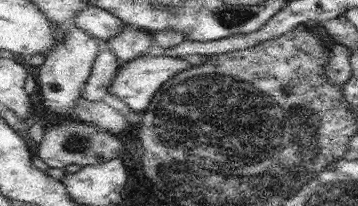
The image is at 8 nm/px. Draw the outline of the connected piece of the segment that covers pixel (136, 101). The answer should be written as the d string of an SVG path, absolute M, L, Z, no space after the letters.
M142 54L142 56L136 56L132 58L130 62L124 62L120 64L118 72L116 72L116 78L112 78L112 84L108 86L108 94L116 94L130 110L134 112L144 112L150 104L150 100L154 98L154 94L158 92L158 88L168 82L172 76L176 76L178 72L182 70L188 70L192 68L190 62L186 60L180 60L180 58L170 58L170 56L148 56L148 54Z

